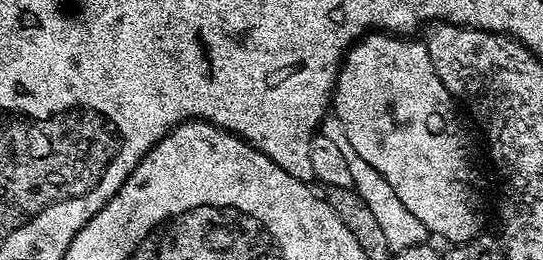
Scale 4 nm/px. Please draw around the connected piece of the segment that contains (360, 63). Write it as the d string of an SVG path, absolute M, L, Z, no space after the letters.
M370 32L355 42L343 61L342 69L338 71L338 80L334 83L332 95L332 110L333 113L334 110L338 113L338 118L342 121L343 128L346 129L347 140L350 141L355 152L367 162L365 165L373 170L379 170L385 176L392 184L399 201L425 224L431 235L439 234L440 237L447 238L447 243L450 244L472 242L479 237L478 229L482 226L482 214L478 211L478 182L474 179L474 138L470 135L469 128L462 123L461 116L458 115L459 107L456 105L456 99L448 92L448 88L444 88L440 76L436 76L436 68L428 56L425 41L410 41L414 40L406 36L395 36L385 32Z

